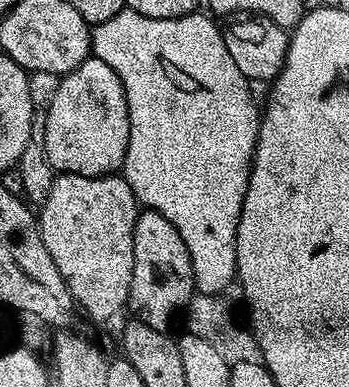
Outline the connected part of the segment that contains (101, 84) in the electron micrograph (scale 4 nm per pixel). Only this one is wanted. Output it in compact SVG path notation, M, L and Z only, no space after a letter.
M89 57L57 83L50 108L44 111L44 149L55 172L84 177L121 172L128 149L130 118L120 77L104 61Z

